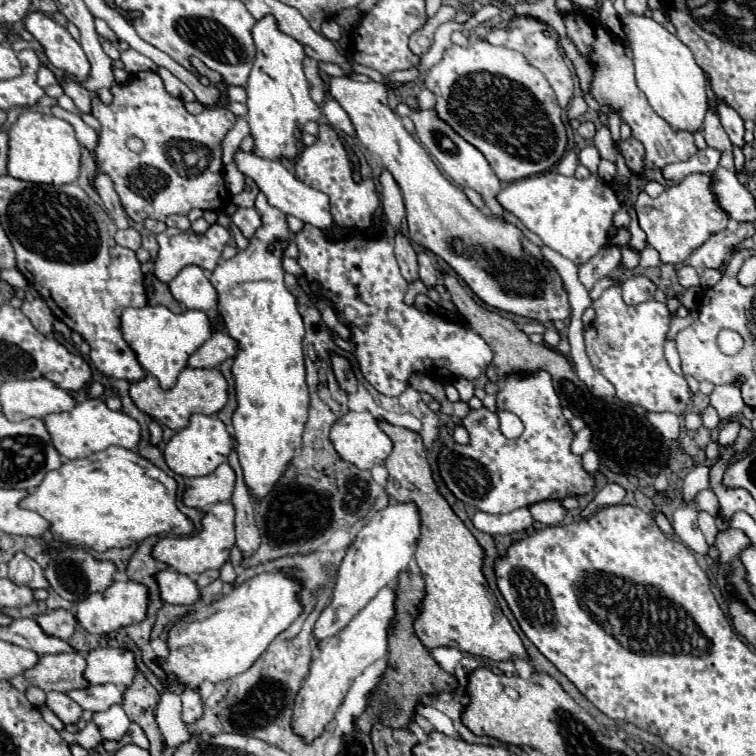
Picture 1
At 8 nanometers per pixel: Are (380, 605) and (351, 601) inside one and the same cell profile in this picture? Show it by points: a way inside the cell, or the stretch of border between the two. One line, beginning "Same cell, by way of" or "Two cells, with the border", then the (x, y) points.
Two cells, with the border (316, 647), (325, 640), (335, 637), (340, 631), (343, 631), (348, 626), (348, 623), (384, 587), (394, 587)

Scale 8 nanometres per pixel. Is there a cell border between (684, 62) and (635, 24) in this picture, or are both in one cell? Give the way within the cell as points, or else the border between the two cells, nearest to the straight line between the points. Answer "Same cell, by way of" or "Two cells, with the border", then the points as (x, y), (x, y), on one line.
Same cell, by way of (662, 60)

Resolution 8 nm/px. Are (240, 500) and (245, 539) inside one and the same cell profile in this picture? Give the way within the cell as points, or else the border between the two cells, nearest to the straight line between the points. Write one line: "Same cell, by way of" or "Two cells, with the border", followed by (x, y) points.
Same cell, by way of (241, 520)

